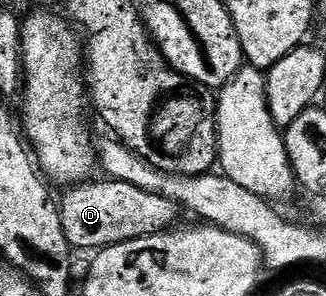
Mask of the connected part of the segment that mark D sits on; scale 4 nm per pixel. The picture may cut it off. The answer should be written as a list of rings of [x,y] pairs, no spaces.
[[[103,179],[97,184],[73,184],[65,191],[68,193],[64,197],[59,197],[62,230],[73,249],[109,248],[122,242],[130,242],[134,238],[146,238],[159,232],[167,232],[177,223],[175,220],[178,206],[170,198],[162,198],[162,194],[130,186],[130,182]]]

